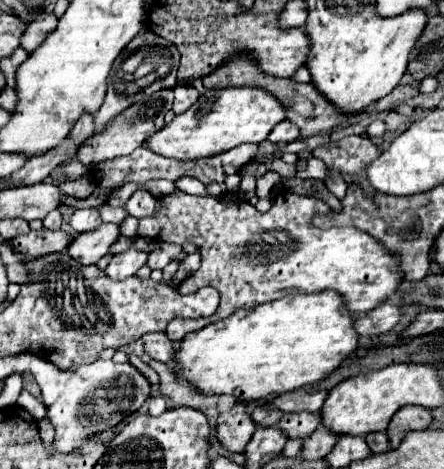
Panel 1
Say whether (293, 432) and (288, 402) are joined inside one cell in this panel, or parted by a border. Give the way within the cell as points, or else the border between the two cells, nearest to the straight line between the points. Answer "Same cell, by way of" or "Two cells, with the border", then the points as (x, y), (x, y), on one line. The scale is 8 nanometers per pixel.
Two cells, with the border (284, 413), (295, 413), (304, 411), (320, 412)

